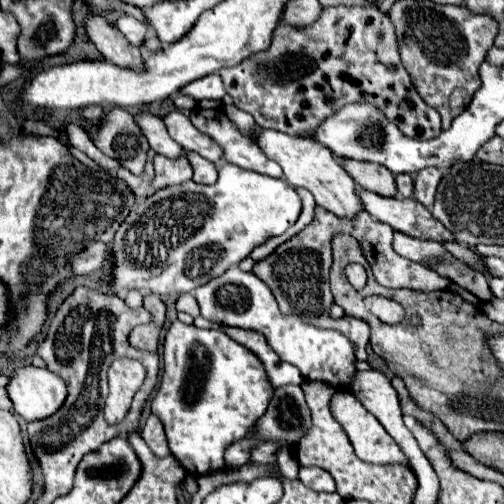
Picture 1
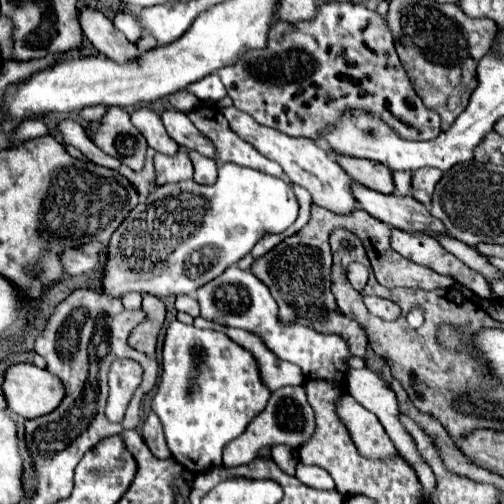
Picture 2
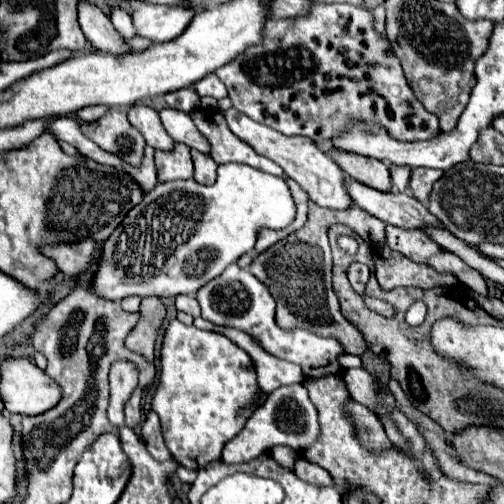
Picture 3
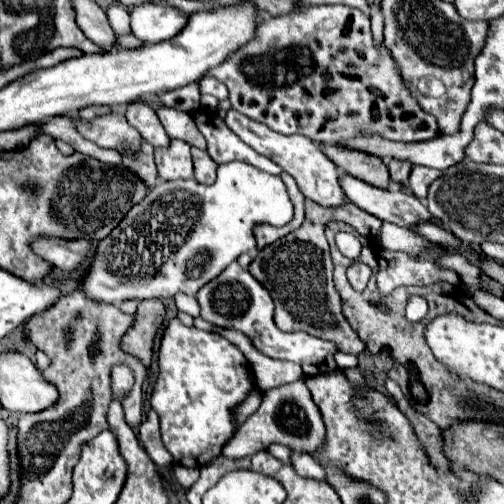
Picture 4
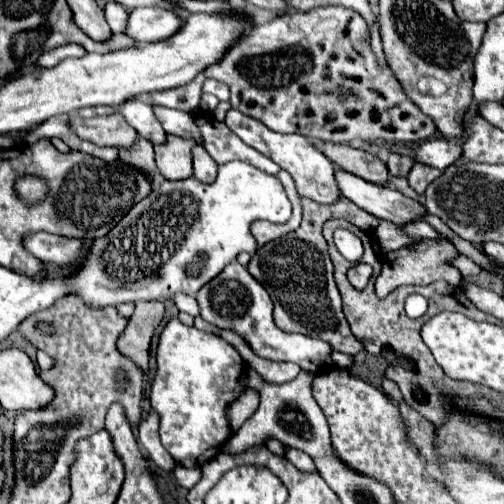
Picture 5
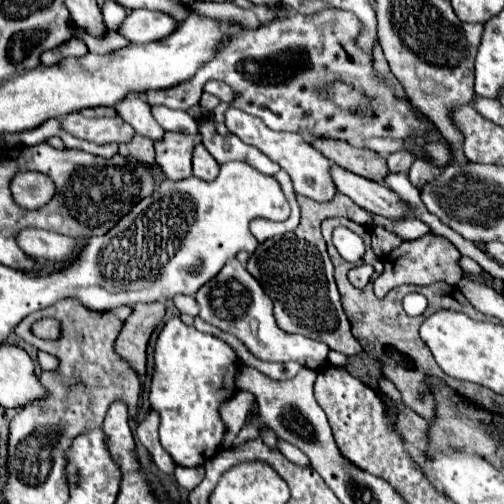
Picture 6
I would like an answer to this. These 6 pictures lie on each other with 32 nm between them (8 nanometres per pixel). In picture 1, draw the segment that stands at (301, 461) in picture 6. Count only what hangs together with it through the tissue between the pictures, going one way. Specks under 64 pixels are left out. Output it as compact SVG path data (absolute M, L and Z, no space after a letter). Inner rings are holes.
M316 466L312 468L300 468L300 482L312 490L320 492L336 492L336 484L332 476L326 470L320 470Z

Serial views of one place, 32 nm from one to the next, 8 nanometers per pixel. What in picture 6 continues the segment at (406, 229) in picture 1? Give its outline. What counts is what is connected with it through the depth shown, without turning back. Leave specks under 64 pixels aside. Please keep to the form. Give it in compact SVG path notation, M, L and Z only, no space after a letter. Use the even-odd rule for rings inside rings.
M332 166L332 180L338 192L352 198L360 208L368 210L370 214L378 214L390 220L402 220L412 216L410 206L386 184L370 182L338 166Z

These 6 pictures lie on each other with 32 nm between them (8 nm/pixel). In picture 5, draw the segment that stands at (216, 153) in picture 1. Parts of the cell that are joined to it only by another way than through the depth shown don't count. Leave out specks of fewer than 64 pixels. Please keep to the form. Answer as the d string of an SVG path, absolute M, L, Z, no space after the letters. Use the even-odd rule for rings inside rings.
M154 106L154 114L160 120L166 134L180 136L180 138L192 138L196 144L202 144L200 130L196 128L196 122L188 112L180 112L180 110L164 108L164 106Z

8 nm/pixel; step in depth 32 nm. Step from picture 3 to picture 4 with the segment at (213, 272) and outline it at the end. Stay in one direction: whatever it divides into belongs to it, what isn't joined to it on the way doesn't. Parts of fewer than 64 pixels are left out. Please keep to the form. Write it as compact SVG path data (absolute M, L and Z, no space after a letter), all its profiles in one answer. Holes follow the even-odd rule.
M228 162L218 166L218 178L214 184L206 186L190 180L162 182L154 186L146 198L136 204L124 220L112 230L108 238L98 244L90 272L82 282L82 290L100 302L118 304L122 300L138 298L170 298L178 292L196 294L204 284L214 280L230 262L234 262L244 252L254 252L256 238L254 226L286 226L294 216L294 204L280 176L272 176L252 168L244 162Z

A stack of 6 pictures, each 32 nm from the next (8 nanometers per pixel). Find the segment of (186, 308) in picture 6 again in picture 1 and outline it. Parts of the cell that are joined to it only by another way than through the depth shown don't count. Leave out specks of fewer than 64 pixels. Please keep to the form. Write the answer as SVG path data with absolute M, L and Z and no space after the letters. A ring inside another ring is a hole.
M182 294L180 298L178 298L178 302L176 302L176 310L180 310L180 312L188 312L192 318L196 318L200 312L198 312L198 302L196 302L196 298L192 296L192 294Z

